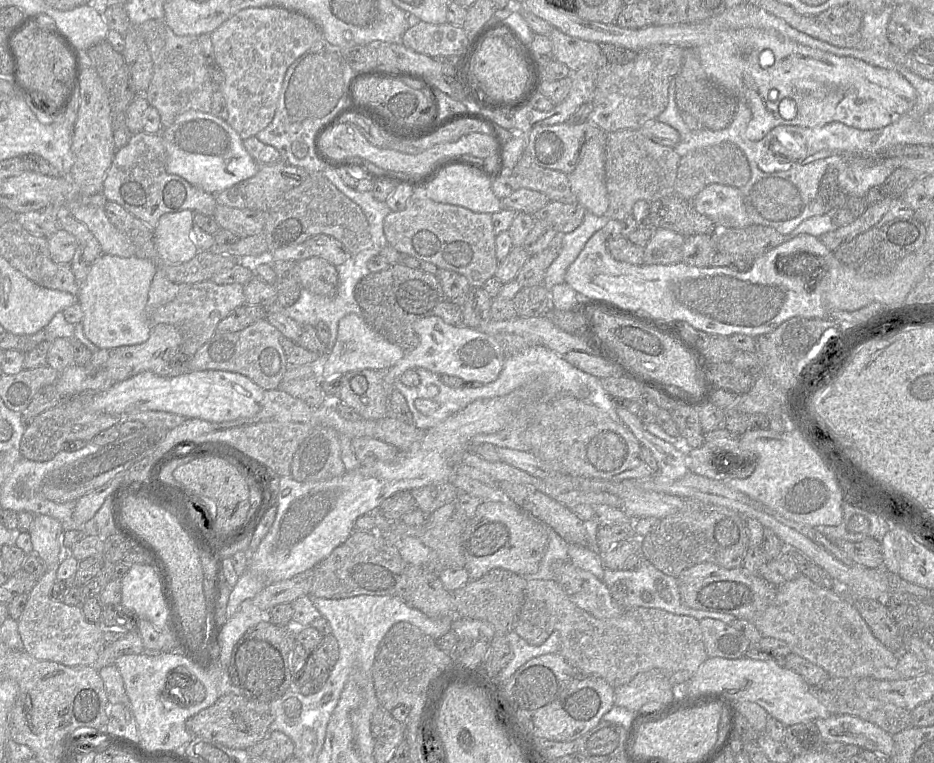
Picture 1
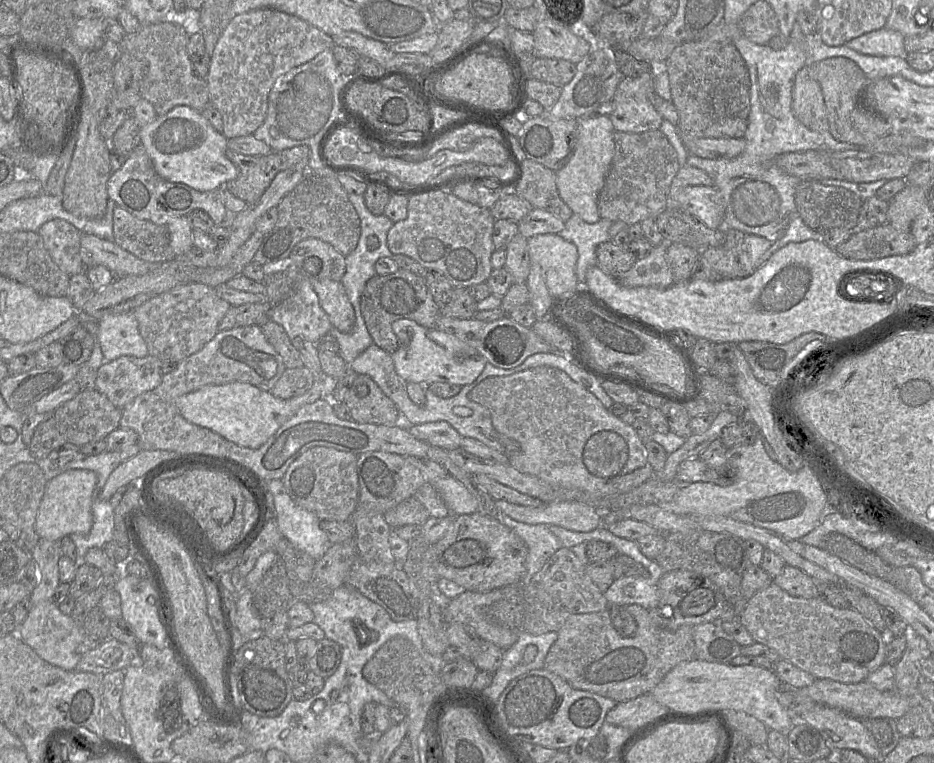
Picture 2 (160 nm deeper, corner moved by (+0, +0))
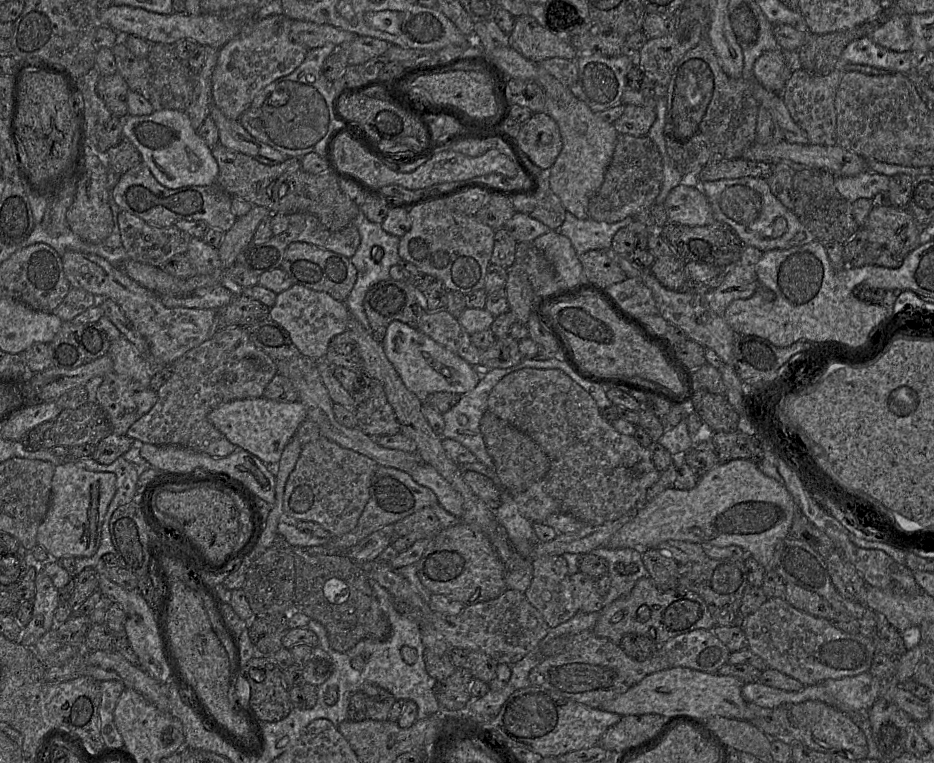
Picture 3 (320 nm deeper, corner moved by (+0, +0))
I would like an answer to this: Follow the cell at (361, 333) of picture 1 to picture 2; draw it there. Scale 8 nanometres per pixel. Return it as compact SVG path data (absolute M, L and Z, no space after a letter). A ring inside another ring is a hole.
M322 373L303 395L280 399L271 392L244 382L207 385L177 398L176 406L189 422L208 428L226 440L247 448L259 448L302 406L319 399L330 399L338 380Z

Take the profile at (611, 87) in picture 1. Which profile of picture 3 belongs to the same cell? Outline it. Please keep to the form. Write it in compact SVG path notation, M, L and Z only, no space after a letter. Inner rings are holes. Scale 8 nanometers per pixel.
M626 104L622 116L613 125L620 134L646 136L656 120L656 108Z

